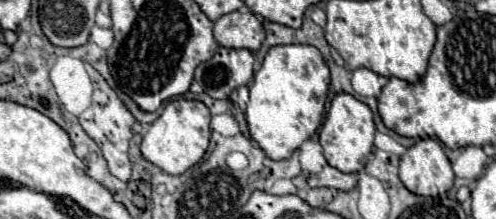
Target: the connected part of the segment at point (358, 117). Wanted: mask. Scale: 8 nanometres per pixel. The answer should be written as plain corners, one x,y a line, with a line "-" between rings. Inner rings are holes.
339,93
331,101
325,123
319,129
319,143
323,147
323,155
329,165
341,169
343,173
357,173
363,171
363,167
367,165
369,153
373,149
373,135
375,135
375,123
371,109
353,95

